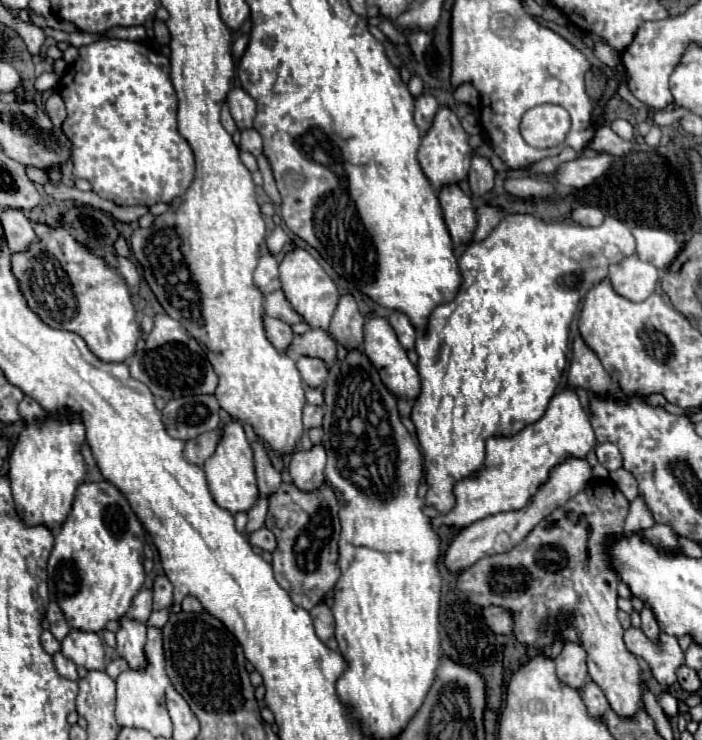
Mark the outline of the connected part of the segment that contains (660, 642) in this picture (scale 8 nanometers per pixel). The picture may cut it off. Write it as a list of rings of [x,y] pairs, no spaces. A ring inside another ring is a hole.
[[[631,626],[625,630],[625,646],[651,666],[661,686],[673,686],[677,682],[675,672],[685,664],[685,652],[675,636],[659,632],[659,638],[651,640],[641,628]]]

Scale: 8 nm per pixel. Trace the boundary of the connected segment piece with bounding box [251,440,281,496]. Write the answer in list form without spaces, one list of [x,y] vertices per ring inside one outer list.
[[[261,440],[253,442],[251,448],[253,448],[253,454],[255,454],[255,472],[257,472],[259,492],[263,496],[271,496],[281,484],[281,474],[273,468],[273,464],[271,464]]]

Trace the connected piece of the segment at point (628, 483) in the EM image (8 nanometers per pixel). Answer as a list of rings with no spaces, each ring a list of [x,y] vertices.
[[[619,468],[619,470],[611,472],[609,476],[615,482],[615,486],[625,494],[625,498],[629,502],[633,502],[637,498],[637,482],[635,482],[635,478],[629,472],[625,472],[623,468]]]

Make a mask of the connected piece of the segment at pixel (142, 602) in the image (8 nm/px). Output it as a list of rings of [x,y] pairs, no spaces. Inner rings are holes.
[[[147,588],[139,590],[137,596],[135,596],[133,602],[131,602],[131,608],[129,608],[129,612],[127,612],[127,618],[135,618],[135,620],[139,620],[139,622],[147,622],[149,614],[151,614],[151,604],[153,604],[153,600],[151,600],[151,590],[147,590]]]

